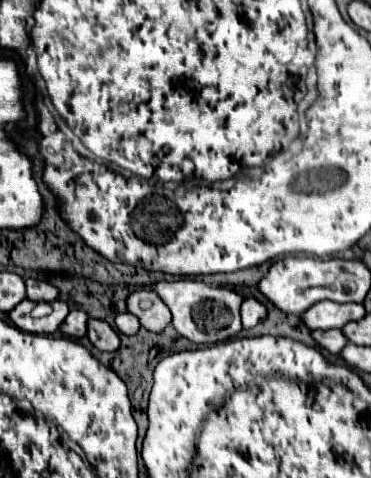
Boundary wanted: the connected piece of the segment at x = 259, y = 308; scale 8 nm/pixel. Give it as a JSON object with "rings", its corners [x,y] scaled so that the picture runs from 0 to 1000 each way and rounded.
{"rings":[[[666,621],[650,638],[650,667],[655,667],[655,684],[677,688],[693,676],[704,676],[720,663],[720,642],[693,630],[687,621]]]}

